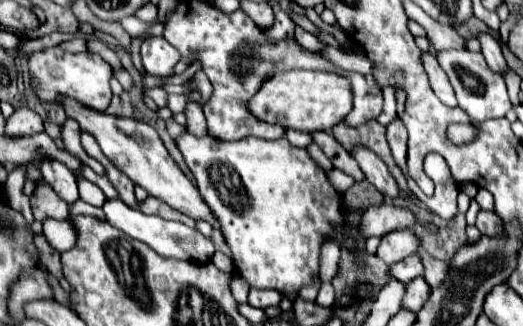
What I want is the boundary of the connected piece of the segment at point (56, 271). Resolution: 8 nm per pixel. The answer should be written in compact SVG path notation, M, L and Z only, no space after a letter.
M43 233L35 236L34 244L40 253L40 262L46 267L50 274L58 280L62 279L62 264L60 252L54 250L47 242Z

